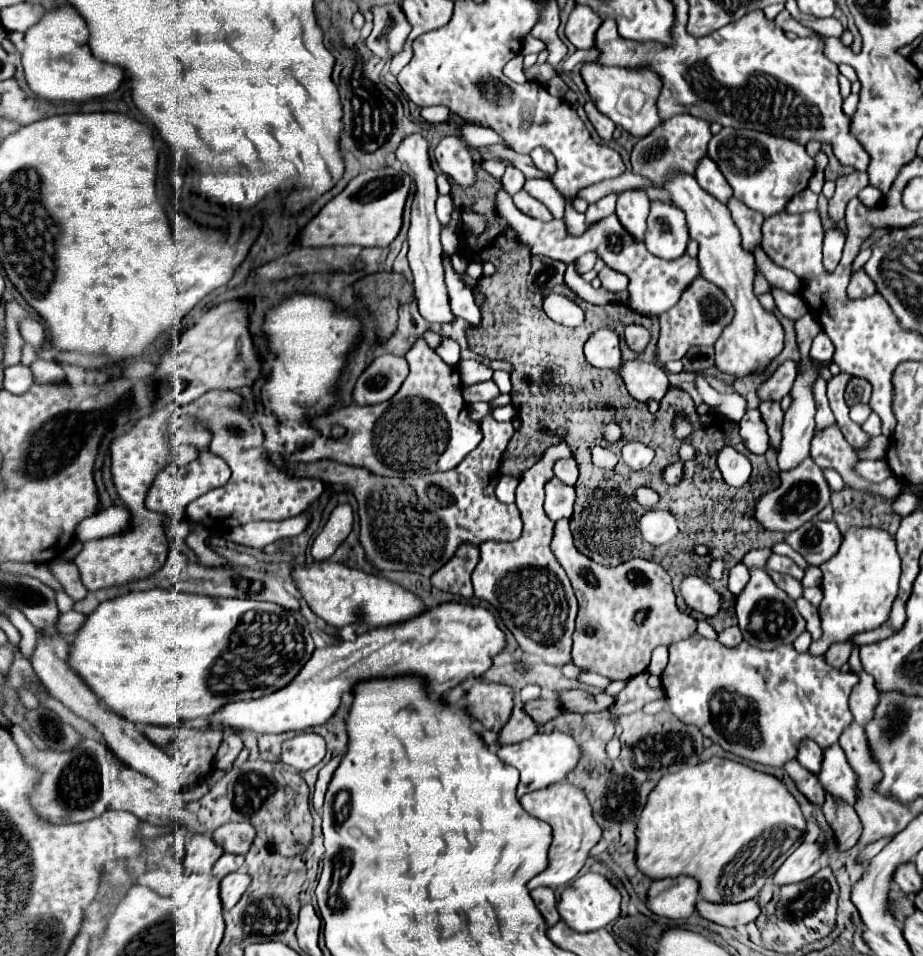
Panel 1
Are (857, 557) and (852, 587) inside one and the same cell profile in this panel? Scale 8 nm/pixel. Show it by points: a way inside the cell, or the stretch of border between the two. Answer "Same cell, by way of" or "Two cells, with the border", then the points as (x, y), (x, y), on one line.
Same cell, by way of (854, 572)

